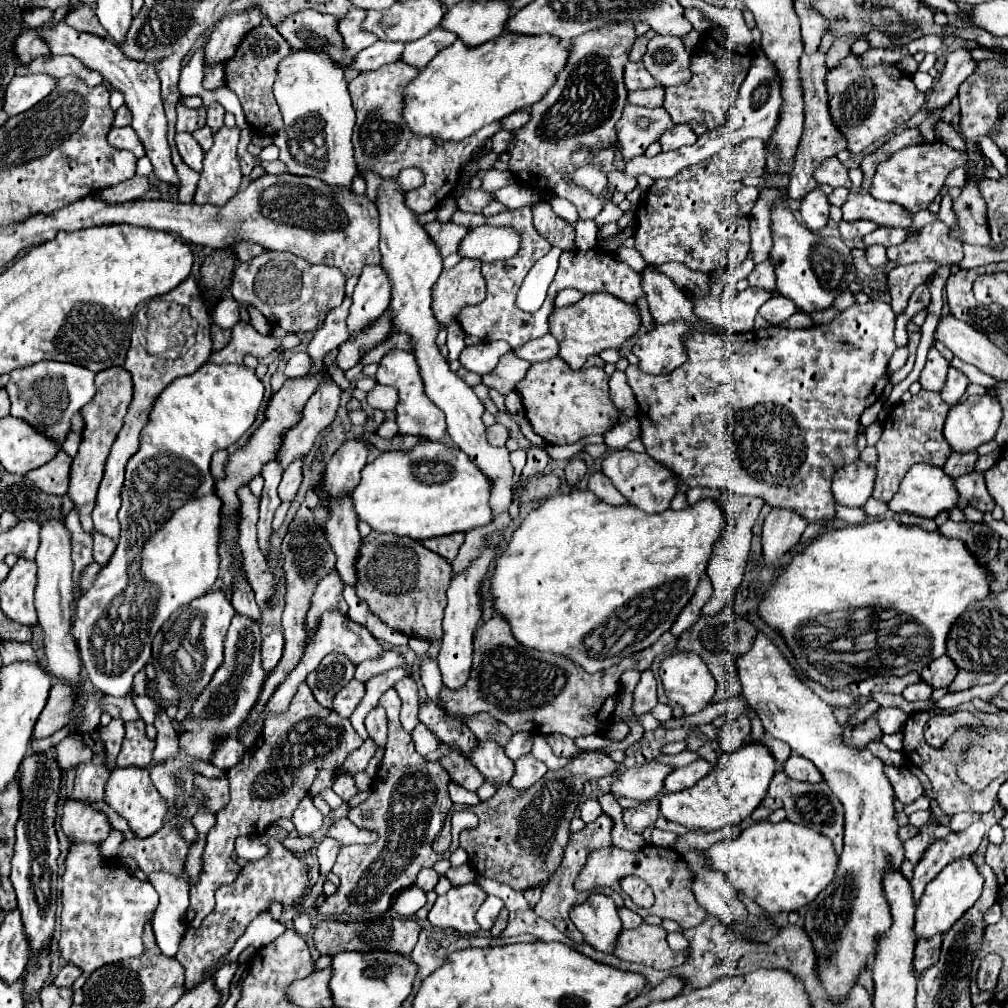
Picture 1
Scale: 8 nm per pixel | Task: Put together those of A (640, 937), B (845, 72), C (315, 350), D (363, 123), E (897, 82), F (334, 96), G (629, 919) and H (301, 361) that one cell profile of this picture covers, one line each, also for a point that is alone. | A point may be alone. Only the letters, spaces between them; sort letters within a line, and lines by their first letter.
A
B E
C
D
F
G
H

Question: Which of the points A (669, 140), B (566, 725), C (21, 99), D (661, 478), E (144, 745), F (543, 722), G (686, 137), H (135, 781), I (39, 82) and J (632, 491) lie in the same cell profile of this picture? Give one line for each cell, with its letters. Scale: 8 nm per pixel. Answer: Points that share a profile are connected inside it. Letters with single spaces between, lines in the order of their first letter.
A G
B F
C I
D J
E
H

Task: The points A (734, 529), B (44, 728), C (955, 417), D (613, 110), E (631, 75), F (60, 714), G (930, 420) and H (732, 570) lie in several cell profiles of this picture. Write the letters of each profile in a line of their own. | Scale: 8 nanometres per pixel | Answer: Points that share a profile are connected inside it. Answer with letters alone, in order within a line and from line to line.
A H
B F
C
D
E
G

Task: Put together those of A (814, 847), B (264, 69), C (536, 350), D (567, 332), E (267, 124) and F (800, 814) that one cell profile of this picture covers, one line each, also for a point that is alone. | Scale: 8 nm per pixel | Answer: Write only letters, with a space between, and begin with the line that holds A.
A
B E
C
D
F

